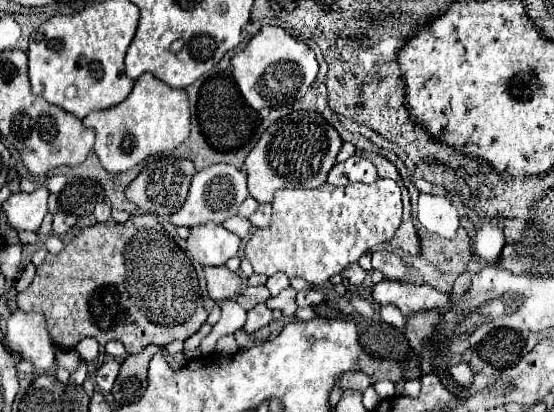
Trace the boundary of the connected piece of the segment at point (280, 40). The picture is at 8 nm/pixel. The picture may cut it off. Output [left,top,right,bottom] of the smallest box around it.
[231,27,317,111]

